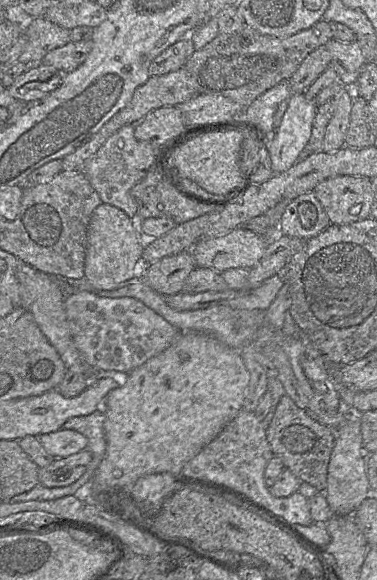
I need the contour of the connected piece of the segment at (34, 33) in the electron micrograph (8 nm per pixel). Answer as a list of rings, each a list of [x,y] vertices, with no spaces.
[[[45,17],[31,19],[25,31],[26,45],[18,61],[41,62],[51,50],[70,42],[70,30],[63,28]]]

